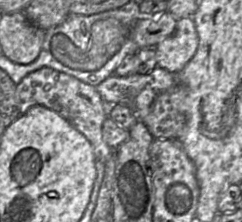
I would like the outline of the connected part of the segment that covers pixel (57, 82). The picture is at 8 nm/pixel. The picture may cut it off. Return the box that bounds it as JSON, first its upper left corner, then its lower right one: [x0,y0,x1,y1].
[16,67,114,163]

